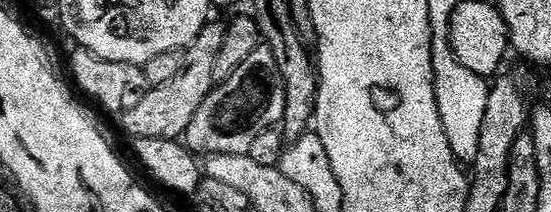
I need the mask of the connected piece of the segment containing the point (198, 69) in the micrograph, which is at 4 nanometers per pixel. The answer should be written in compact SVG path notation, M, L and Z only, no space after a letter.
M211 21L196 36L196 40L188 47L184 65L177 76L168 84L147 89L141 100L132 104L132 108L121 111L122 130L130 134L131 139L144 140L178 140L183 137L196 116L196 108L204 104L216 82L214 72L215 60L218 58L218 49L222 47L223 23Z

